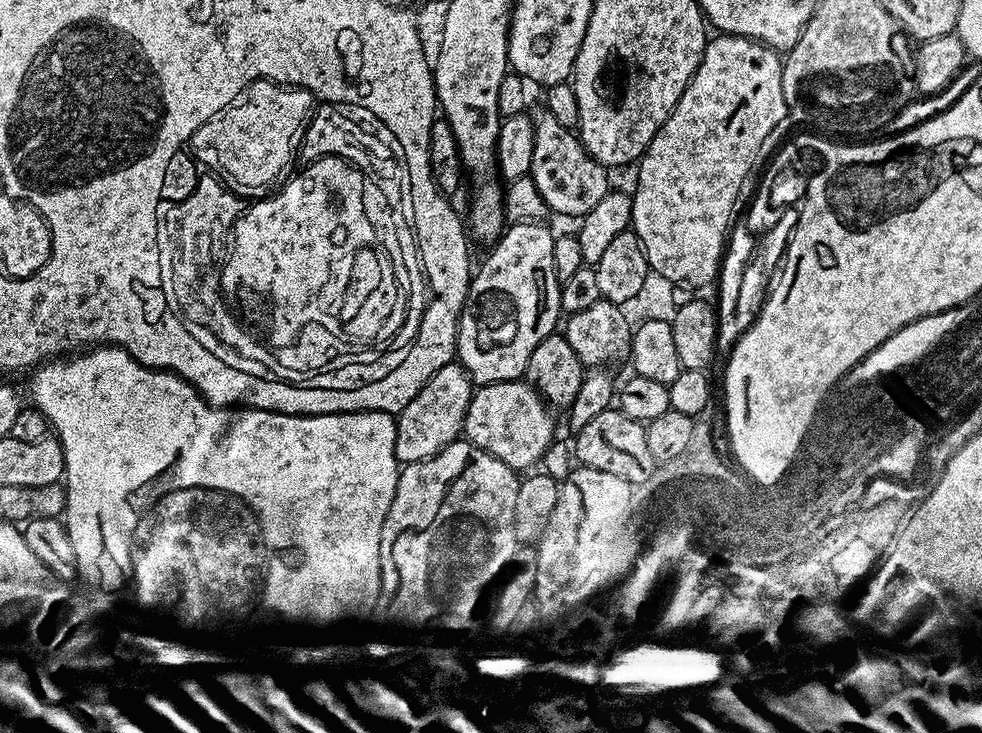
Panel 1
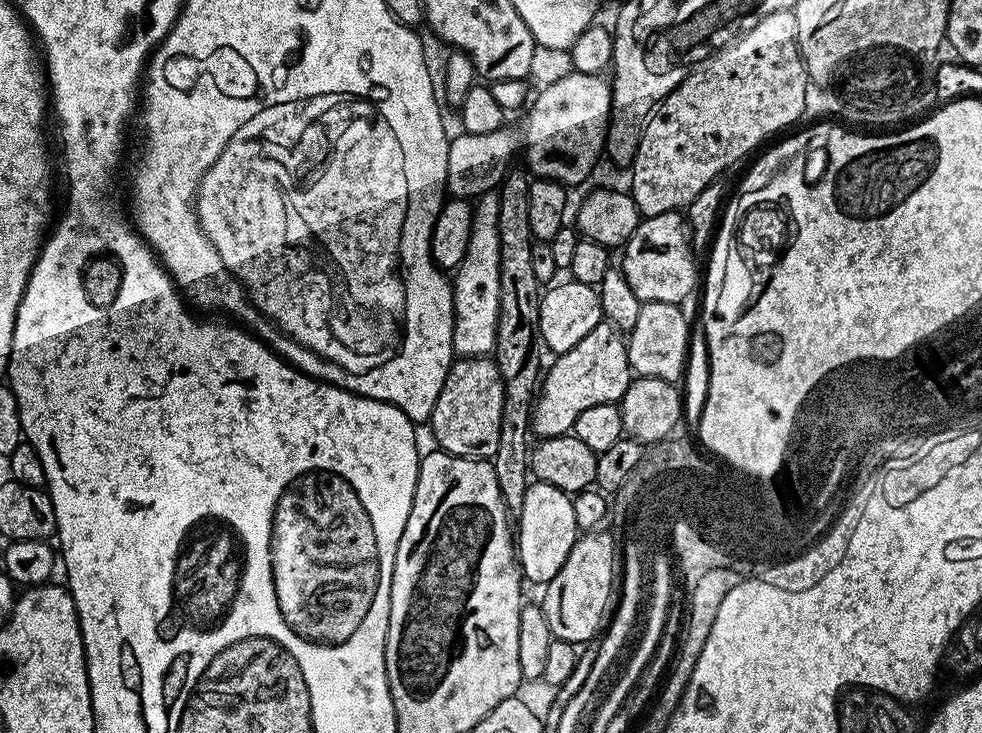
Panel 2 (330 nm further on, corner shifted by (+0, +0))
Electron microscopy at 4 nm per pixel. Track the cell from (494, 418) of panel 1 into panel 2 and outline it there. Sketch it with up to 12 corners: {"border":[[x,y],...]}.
{"border":[[601,322],[559,353],[531,410],[537,437],[615,404],[634,373],[625,333]]}

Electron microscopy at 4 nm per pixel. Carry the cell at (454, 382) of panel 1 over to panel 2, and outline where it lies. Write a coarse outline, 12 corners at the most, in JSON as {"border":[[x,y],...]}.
{"border":[[453,359],[434,402],[435,447],[492,458],[503,380],[494,359]]}

